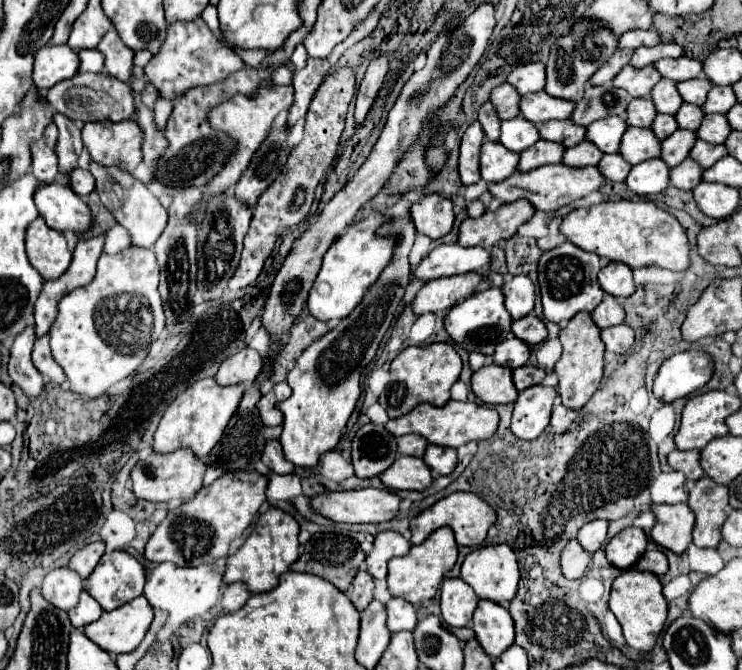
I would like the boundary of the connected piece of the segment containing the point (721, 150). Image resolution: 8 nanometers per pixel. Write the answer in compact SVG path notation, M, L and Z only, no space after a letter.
M700 139L692 145L690 149L690 159L694 159L702 169L712 167L718 159L722 159L726 155L726 147L724 145L712 145L712 143L702 143Z

